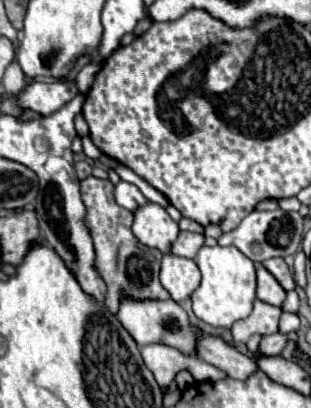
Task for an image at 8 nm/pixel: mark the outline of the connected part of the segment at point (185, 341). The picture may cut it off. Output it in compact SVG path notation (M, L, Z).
M123 296L119 304L119 322L133 336L137 344L167 344L183 350L183 354L191 354L191 330L197 330L189 324L185 310L175 300L135 300L131 296Z

